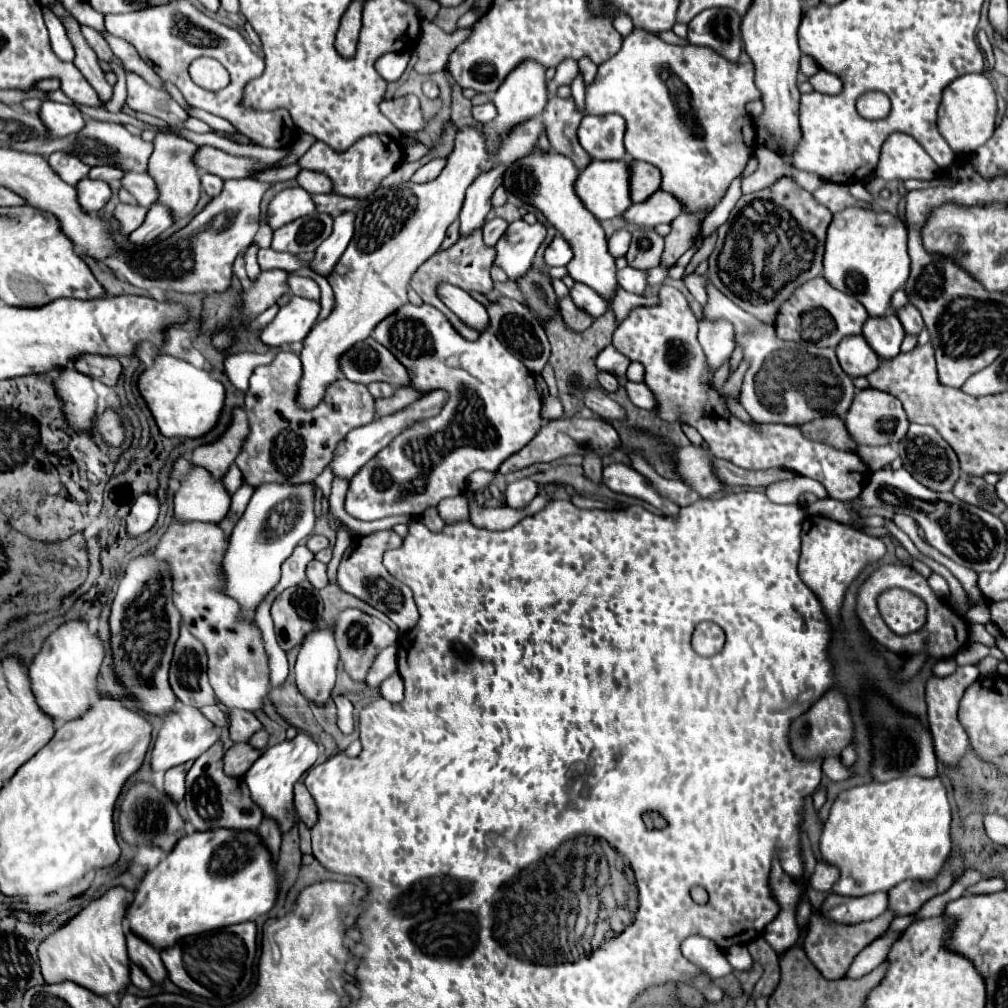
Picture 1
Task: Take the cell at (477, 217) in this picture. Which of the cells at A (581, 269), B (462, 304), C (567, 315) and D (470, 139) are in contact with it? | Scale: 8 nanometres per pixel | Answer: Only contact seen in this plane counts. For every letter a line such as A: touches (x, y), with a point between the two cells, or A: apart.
A: touches (503, 174)
B: apart
C: apart
D: touches (474, 181)

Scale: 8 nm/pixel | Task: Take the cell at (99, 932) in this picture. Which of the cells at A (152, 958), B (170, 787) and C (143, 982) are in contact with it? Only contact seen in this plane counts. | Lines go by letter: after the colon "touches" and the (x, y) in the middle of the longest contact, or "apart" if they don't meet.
A: touches (127, 950)
B: apart
C: touches (128, 972)

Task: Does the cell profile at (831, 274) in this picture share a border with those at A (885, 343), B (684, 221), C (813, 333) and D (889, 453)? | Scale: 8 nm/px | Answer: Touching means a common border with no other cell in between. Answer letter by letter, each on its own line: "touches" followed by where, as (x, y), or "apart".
A: touches (879, 315)
B: apart
C: touches (846, 293)
D: apart

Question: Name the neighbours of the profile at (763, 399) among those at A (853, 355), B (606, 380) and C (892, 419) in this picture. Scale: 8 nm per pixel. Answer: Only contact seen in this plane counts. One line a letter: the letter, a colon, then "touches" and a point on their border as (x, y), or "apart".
A: touches (841, 366)
B: apart
C: touches (850, 403)

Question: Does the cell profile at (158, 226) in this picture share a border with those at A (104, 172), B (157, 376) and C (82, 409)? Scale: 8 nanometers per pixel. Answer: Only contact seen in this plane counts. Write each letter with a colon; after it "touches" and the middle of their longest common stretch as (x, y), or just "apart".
A: apart
B: apart
C: apart

